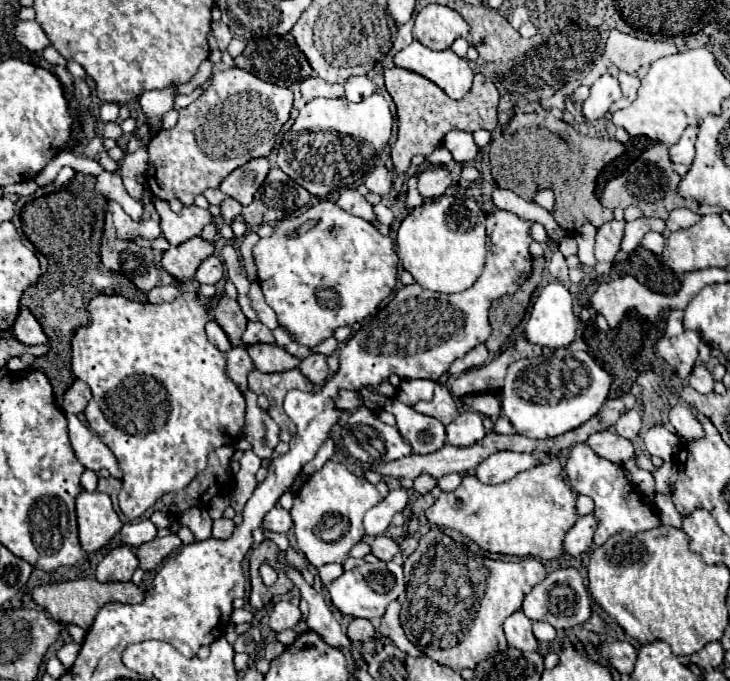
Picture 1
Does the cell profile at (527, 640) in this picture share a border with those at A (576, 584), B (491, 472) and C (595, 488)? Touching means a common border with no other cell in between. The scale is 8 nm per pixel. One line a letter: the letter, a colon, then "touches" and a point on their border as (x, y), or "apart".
A: touches (526, 616)
B: apart
C: apart

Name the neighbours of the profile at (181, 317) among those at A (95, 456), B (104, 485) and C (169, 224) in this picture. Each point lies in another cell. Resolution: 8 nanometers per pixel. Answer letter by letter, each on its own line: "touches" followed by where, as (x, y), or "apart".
A: touches (107, 446)
B: touches (119, 490)
C: apart

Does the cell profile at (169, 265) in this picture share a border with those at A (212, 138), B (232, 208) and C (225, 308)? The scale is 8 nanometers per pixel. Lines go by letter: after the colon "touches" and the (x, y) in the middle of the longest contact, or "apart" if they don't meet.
A: apart
B: apart
C: apart

